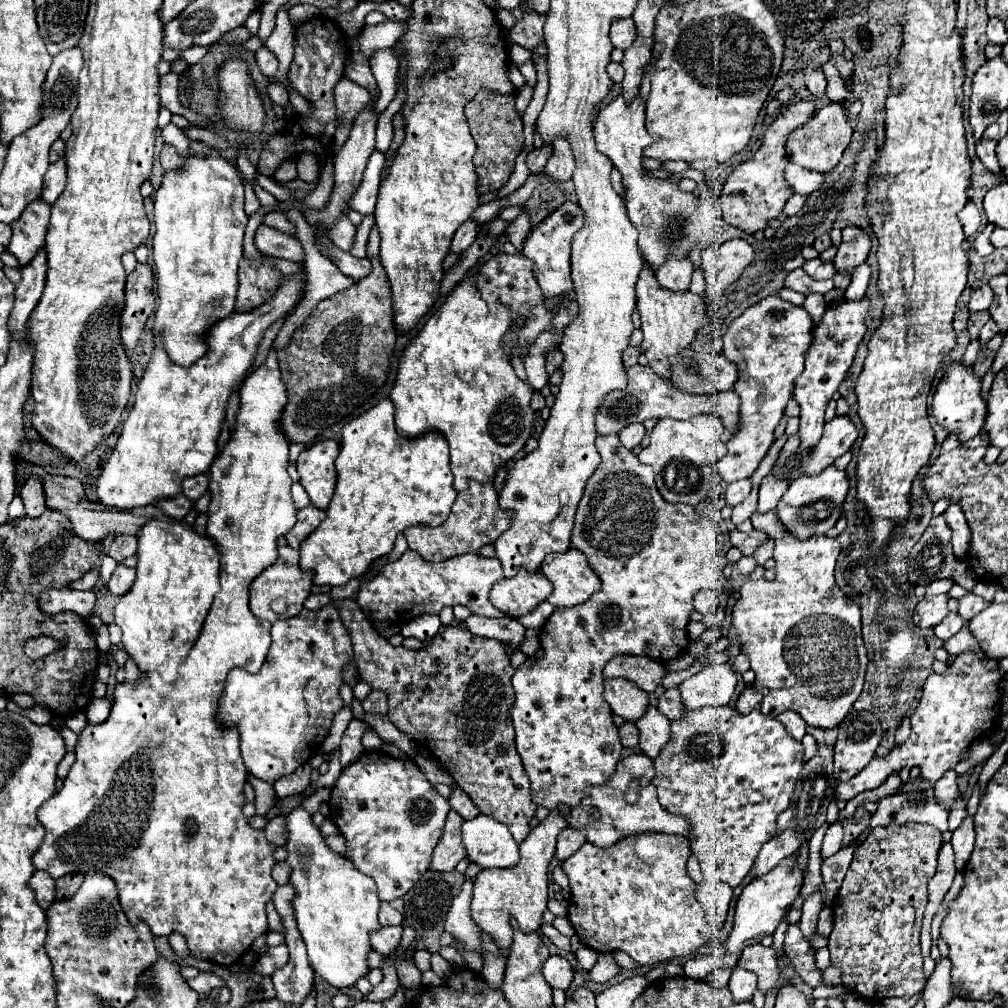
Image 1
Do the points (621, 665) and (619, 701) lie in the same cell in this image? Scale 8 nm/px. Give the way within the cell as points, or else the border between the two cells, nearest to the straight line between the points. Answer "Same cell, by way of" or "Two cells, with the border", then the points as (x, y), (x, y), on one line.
Two cells, with the border (604, 680), (630, 680), (631, 683), (637, 684), (638, 688), (641, 688), (644, 692), (647, 692), (649, 694)

